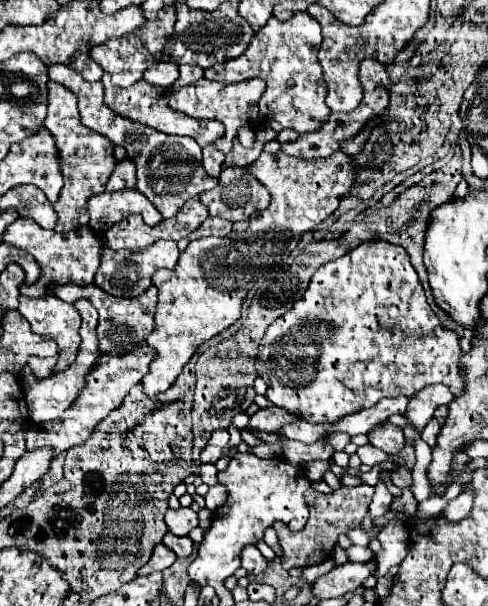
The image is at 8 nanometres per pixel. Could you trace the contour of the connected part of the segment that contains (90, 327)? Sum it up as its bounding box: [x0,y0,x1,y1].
[20,300,100,424]

